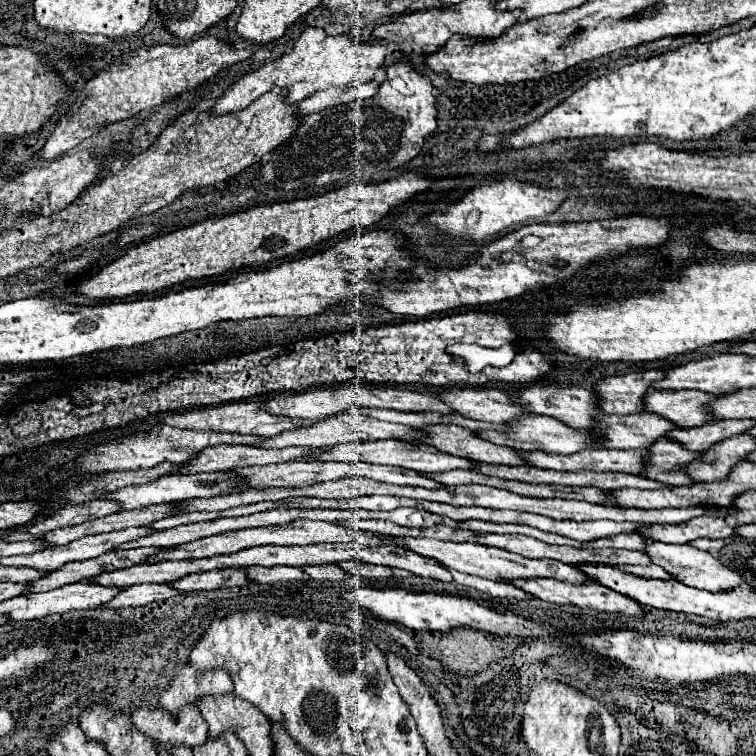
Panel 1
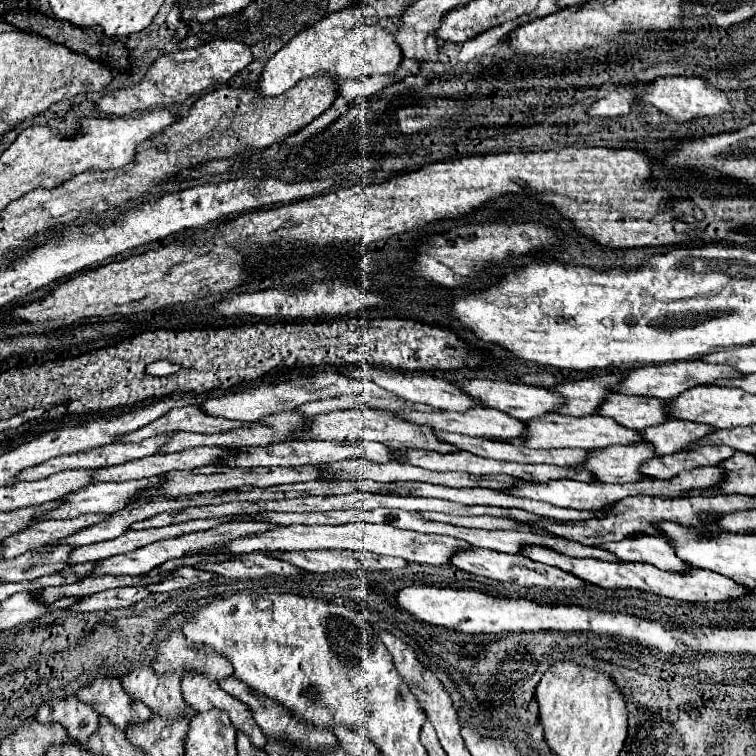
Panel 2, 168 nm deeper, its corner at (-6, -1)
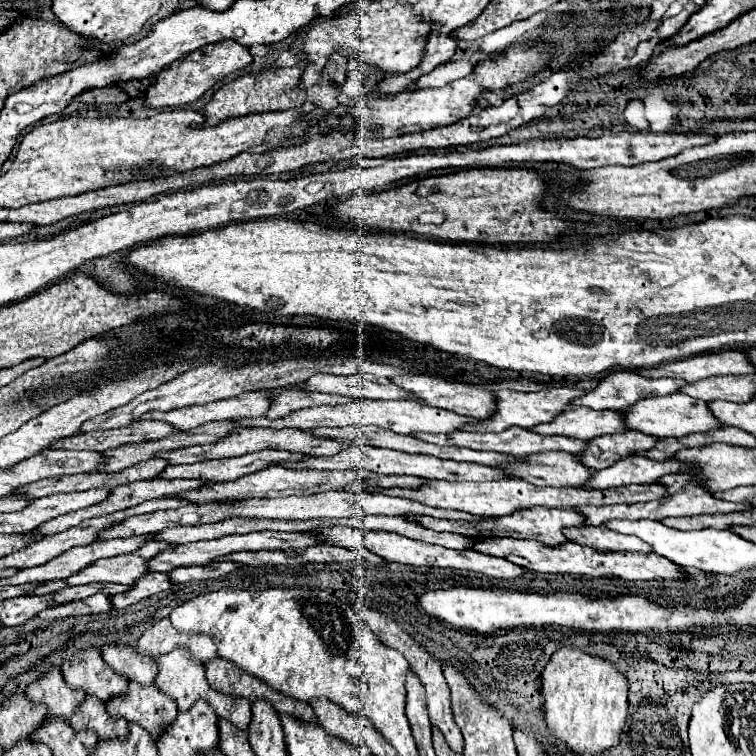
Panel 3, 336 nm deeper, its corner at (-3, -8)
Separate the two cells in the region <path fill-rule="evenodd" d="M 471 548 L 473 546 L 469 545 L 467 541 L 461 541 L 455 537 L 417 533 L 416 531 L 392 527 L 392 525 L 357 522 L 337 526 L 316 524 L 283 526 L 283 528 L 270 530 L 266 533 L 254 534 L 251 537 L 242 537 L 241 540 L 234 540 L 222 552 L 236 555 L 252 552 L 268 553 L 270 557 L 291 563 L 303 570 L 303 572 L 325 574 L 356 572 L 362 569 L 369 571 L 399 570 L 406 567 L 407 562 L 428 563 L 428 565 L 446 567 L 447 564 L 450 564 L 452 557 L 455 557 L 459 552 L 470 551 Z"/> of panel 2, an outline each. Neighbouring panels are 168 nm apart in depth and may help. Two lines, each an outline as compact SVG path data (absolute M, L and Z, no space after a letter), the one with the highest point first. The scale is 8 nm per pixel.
M365 522L348 523L346 525L288 525L266 533L254 534L234 540L230 546L223 549L223 553L246 554L261 552L267 554L272 551L308 551L308 550L350 550L377 553L379 555L395 556L406 562L428 563L433 566L447 566L452 557L459 552L470 551L473 548L467 541L446 535L424 534L392 527L385 524L371 524Z
M350 550L272 551L270 557L291 563L309 573L399 570L406 567L405 559Z

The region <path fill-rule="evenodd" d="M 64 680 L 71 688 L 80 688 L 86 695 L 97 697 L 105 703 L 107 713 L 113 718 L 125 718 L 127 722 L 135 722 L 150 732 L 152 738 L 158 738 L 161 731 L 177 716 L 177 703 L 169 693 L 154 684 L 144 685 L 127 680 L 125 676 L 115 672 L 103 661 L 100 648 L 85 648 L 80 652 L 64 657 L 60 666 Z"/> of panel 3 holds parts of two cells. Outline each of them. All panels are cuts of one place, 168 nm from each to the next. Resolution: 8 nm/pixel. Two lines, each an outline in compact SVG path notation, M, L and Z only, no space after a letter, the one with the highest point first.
M85 648L80 652L72 654L71 657L64 657L60 666L64 680L71 688L80 688L86 695L97 697L98 700L106 702L113 696L125 694L128 688L128 680L125 676L115 672L113 668L103 661L100 648Z
M128 680L125 694L113 696L104 703L113 718L125 718L128 723L140 724L154 739L173 722L178 711L177 703L169 693L154 684L138 684L132 680Z

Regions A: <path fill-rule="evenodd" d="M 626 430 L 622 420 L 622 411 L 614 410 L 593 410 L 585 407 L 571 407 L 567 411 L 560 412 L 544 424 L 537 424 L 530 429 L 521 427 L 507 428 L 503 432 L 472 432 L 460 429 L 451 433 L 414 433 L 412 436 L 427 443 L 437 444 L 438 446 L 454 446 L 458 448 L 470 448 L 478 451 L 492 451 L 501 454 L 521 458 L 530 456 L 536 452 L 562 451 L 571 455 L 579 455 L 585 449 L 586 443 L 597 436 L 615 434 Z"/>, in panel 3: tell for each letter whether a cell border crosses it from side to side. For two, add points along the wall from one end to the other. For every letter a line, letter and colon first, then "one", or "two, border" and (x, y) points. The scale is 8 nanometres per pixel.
A: two, border (529, 429), (544, 435), (567, 435), (586, 442)

